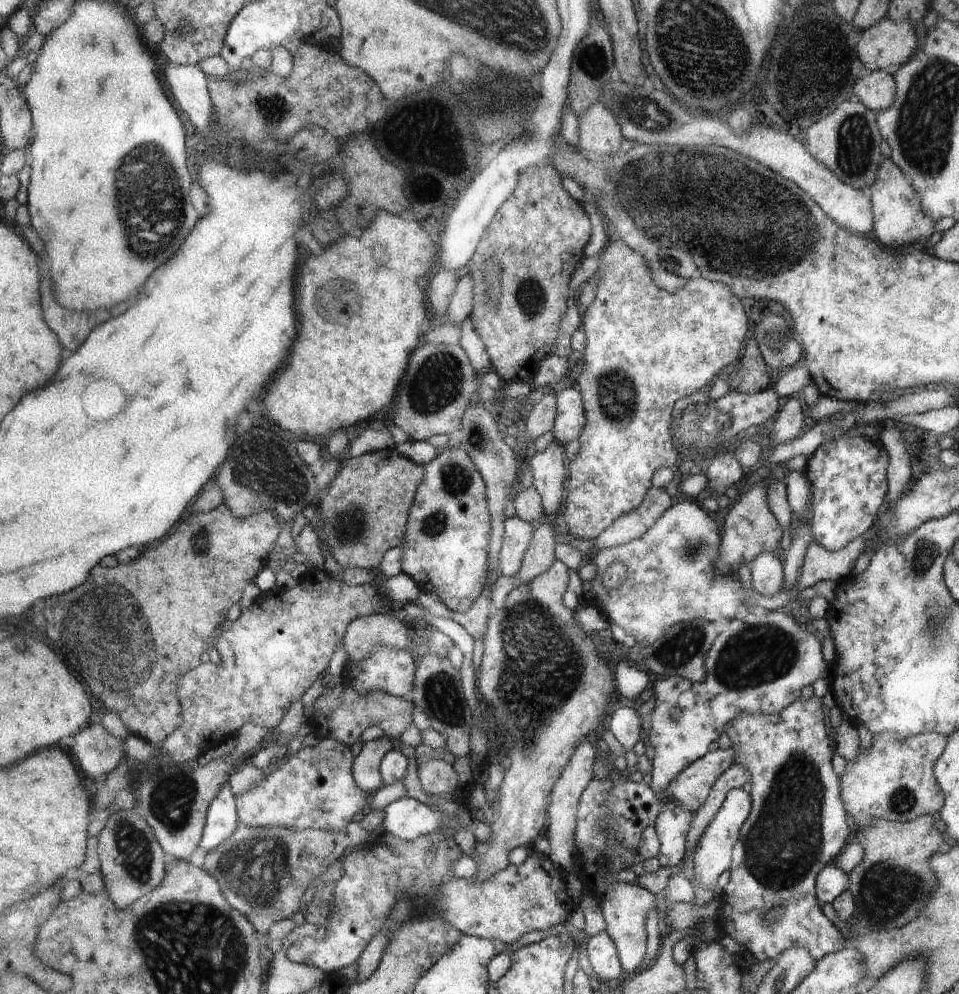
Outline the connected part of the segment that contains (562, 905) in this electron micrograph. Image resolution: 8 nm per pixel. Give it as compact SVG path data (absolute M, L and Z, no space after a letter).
M530 847L530 849L527 862L523 862L521 866L511 865L495 876L491 876L489 880L471 882L470 879L457 879L439 886L439 896L443 898L442 902L444 903L443 910L441 910L443 920L462 931L463 935L499 939L509 947L527 932L549 930L557 924L567 922L570 910L576 904L573 898L569 896L566 877L561 876L561 872L555 868L555 864L551 862L549 855L536 851L534 847Z

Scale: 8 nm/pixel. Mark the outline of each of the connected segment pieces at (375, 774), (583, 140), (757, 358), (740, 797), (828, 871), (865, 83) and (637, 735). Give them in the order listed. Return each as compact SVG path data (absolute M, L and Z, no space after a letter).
M382 736L366 742L354 760L355 782L370 796L383 786L380 771L383 758L397 748L393 746L395 741L389 739L387 736Z
M599 102L579 118L579 148L599 156L615 156L623 146L622 126L611 108Z
M753 340L747 342L747 350L743 350L743 358L739 358L739 368L730 369L730 378L728 381L735 392L753 394L757 390L763 390L769 386L770 378L768 371L765 369L766 364L759 354L758 343Z
M741 788L730 790L722 802L721 808L715 814L713 820L702 833L699 844L695 846L693 854L694 878L691 878L691 884L699 884L701 888L709 888L716 884L717 876L721 872L730 868L730 858L733 853L735 841L738 838L738 832L750 814L751 802L750 795Z
M835 863L825 865L815 877L815 900L819 905L833 902L848 888L849 879L850 875Z
M873 70L857 78L852 92L855 99L874 113L882 113L893 104L895 81L884 70Z
M619 707L610 718L610 730L618 742L626 750L628 768L627 774L634 772L639 762L635 754L635 744L644 740L644 729L636 707Z

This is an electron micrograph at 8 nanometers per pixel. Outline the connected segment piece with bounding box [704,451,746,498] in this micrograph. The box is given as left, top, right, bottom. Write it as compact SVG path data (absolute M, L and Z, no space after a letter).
M733 451L725 452L721 456L715 456L715 459L711 459L711 463L704 472L710 490L709 496L716 498L724 494L729 486L739 482L745 474L746 470L739 464Z

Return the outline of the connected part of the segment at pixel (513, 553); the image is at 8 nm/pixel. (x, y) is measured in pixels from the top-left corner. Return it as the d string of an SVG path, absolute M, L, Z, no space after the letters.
M509 517L505 521L505 538L499 554L499 566L505 576L517 576L523 568L527 551L534 541L536 524L523 518Z

